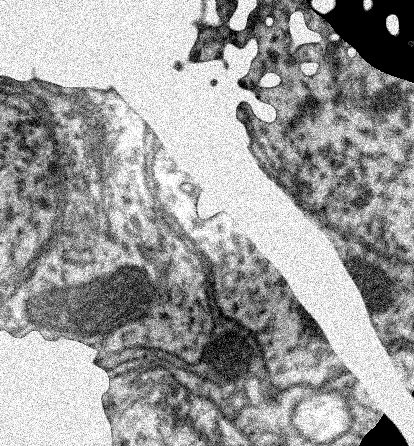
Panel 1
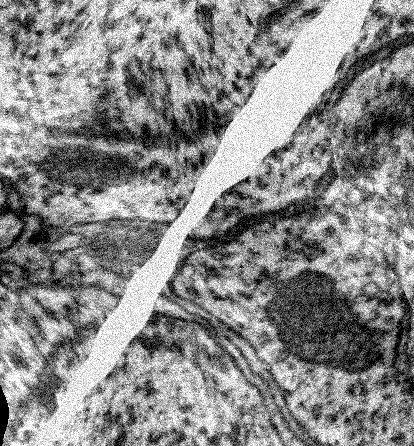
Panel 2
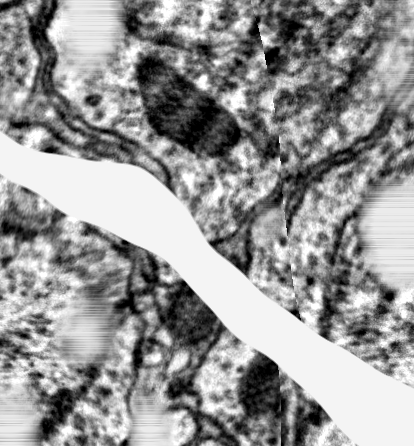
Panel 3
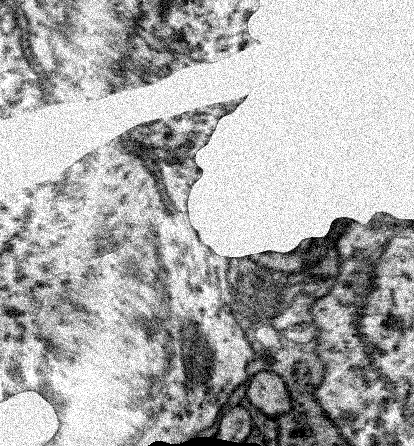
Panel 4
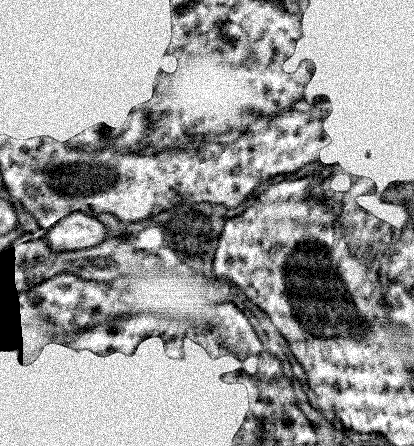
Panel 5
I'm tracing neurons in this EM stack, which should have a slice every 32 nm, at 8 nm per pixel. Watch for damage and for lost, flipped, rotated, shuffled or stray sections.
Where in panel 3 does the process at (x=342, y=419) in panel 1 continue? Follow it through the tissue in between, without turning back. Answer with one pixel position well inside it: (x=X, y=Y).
(x=176, y=428)

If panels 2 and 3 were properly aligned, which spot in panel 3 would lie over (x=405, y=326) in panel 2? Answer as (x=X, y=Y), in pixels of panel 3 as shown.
(x=183, y=42)

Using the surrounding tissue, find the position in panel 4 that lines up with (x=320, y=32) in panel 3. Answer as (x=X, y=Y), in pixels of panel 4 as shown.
(x=130, y=4)

